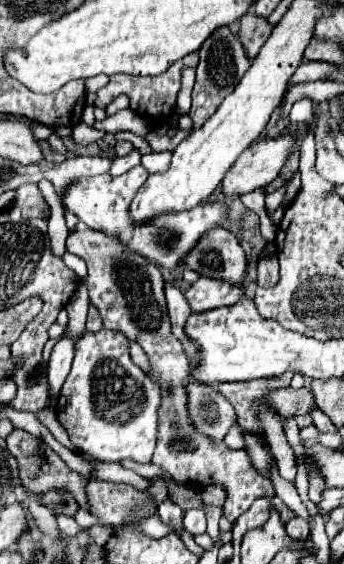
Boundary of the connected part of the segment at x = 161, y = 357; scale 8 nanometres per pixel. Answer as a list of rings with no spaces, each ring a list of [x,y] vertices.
[[[78,221],[66,239],[66,249],[82,257],[88,265],[88,291],[90,301],[100,311],[102,321],[104,313],[110,313],[110,329],[122,331],[130,341],[136,341],[152,363],[150,377],[160,383],[162,405],[160,405],[160,427],[158,427],[158,445],[152,457],[152,463],[162,467],[178,483],[192,483],[192,487],[222,485],[228,493],[224,503],[224,517],[236,521],[258,497],[272,499],[274,487],[272,481],[256,471],[246,451],[236,451],[224,443],[214,445],[208,437],[198,435],[192,427],[186,411],[186,391],[184,385],[188,379],[188,357],[182,343],[170,331],[170,319],[164,303],[164,277],[156,263],[136,255],[118,237],[106,235],[102,231],[90,229],[86,223]]]

